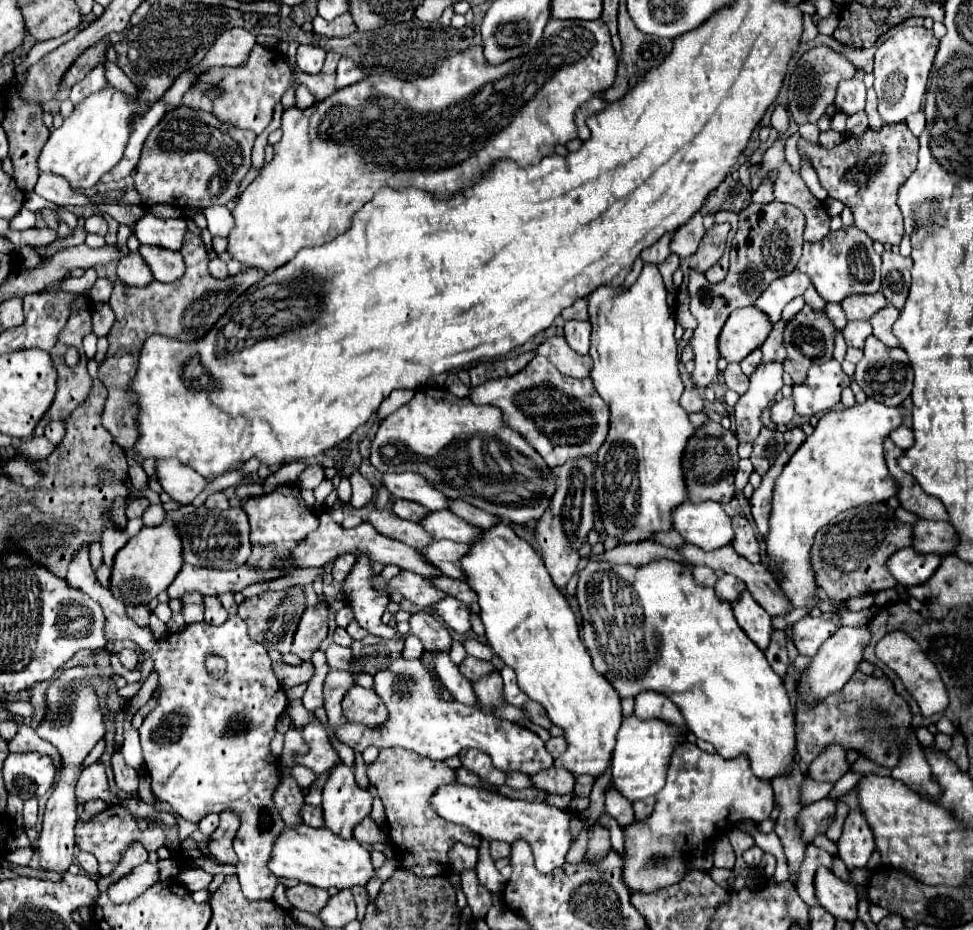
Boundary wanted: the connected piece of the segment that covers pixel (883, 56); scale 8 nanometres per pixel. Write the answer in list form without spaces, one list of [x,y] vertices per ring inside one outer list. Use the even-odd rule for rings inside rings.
[[[923,26],[901,28],[891,38],[887,38],[875,52],[875,92],[879,98],[879,116],[883,124],[899,124],[909,114],[919,112],[923,108],[927,80],[933,66],[933,58],[937,52],[939,40],[933,36],[931,30]]]

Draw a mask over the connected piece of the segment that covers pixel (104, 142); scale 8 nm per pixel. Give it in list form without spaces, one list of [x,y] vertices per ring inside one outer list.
[[[137,70],[137,74],[141,74],[141,82],[133,82],[137,88],[135,96],[125,94],[113,86],[105,86],[103,90],[87,96],[81,104],[77,104],[73,114],[65,118],[63,126],[51,132],[39,156],[39,170],[61,174],[75,190],[95,186],[99,178],[123,158],[123,150],[129,142],[131,126],[135,120],[147,114],[147,110],[157,100],[161,100],[175,82],[175,76],[171,74],[151,74],[141,70]]]

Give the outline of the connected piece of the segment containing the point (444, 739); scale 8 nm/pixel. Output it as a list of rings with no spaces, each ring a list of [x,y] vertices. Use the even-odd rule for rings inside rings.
[[[397,658],[387,670],[375,674],[375,692],[381,696],[389,710],[387,724],[383,724],[381,728],[367,728],[363,724],[348,721],[336,729],[335,735],[339,741],[349,744],[355,750],[365,750],[369,744],[375,744],[379,748],[401,746],[431,760],[447,760],[451,756],[457,756],[461,750],[477,748],[489,754],[493,764],[505,772],[519,770],[523,774],[535,774],[553,766],[553,758],[545,750],[545,742],[537,734],[493,716],[493,708],[505,704],[503,680],[499,672],[493,672],[491,676],[475,682],[473,690],[479,698],[477,706],[439,700],[439,680],[433,678],[429,670],[425,670],[421,660]]]

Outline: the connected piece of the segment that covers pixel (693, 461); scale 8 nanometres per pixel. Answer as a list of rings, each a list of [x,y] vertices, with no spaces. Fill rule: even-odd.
[[[709,422],[701,428],[697,428],[695,436],[689,440],[685,456],[683,456],[683,472],[687,480],[687,490],[689,490],[689,500],[699,504],[699,502],[719,502],[727,504],[735,496],[735,472],[737,472],[737,444],[739,440],[735,438],[735,432],[725,430],[721,424]]]

